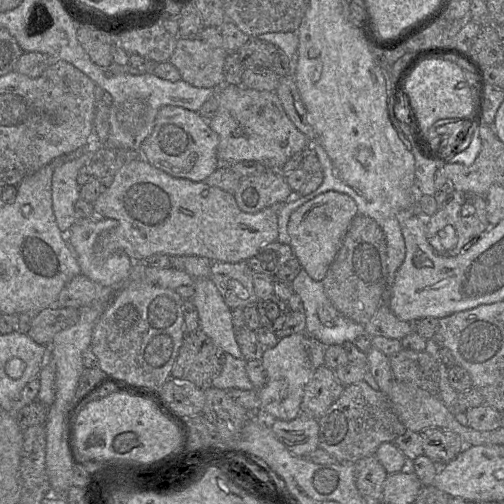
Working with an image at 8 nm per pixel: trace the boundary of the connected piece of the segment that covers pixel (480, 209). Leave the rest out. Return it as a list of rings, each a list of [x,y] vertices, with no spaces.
[[[454,190],[447,195],[446,200],[437,212],[426,219],[427,239],[433,250],[441,256],[457,256],[467,249],[490,227],[487,218],[487,202],[484,197],[477,198],[472,207],[466,203],[466,192]]]

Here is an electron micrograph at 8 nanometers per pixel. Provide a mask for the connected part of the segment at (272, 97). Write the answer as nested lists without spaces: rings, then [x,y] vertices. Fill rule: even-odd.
[[[222,85],[218,92],[216,115],[207,120],[219,136],[217,155],[221,164],[255,161],[267,170],[279,170],[295,154],[303,152],[310,141],[287,116],[276,92],[259,91],[242,85]]]

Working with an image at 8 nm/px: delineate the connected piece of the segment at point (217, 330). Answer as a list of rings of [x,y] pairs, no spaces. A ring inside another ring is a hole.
[[[209,277],[195,279],[195,290],[191,300],[198,311],[199,328],[225,353],[235,358],[243,358],[236,341],[232,309],[226,305]]]

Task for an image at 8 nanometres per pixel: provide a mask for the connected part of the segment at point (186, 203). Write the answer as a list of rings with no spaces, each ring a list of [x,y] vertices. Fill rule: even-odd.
[[[144,158],[124,163],[111,186],[92,204],[95,217],[118,221],[116,228],[97,237],[93,246],[95,260],[106,260],[116,252],[124,252],[134,262],[164,254],[237,263],[249,260],[262,247],[278,241],[279,236],[277,206],[280,204],[256,213],[243,212],[233,194],[206,182],[171,176]]]

